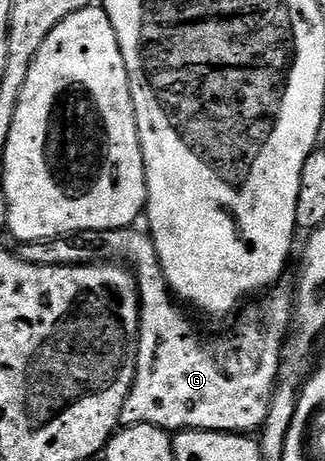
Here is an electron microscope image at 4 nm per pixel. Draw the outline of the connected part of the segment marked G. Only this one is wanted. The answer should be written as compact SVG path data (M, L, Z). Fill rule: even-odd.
M92 229L68 237L53 237L50 241L26 241L19 255L32 265L91 265L94 263L120 263L128 267L137 283L137 296L141 302L141 318L137 328L137 366L133 386L123 403L120 424L154 425L168 429L170 434L198 429L200 433L239 433L253 435L267 419L269 404L281 371L281 349L289 335L293 320L293 294L287 288L273 287L256 298L257 305L249 303L236 314L233 330L222 341L200 337L186 310L169 291L169 284L161 271L152 237L148 232L127 229Z

